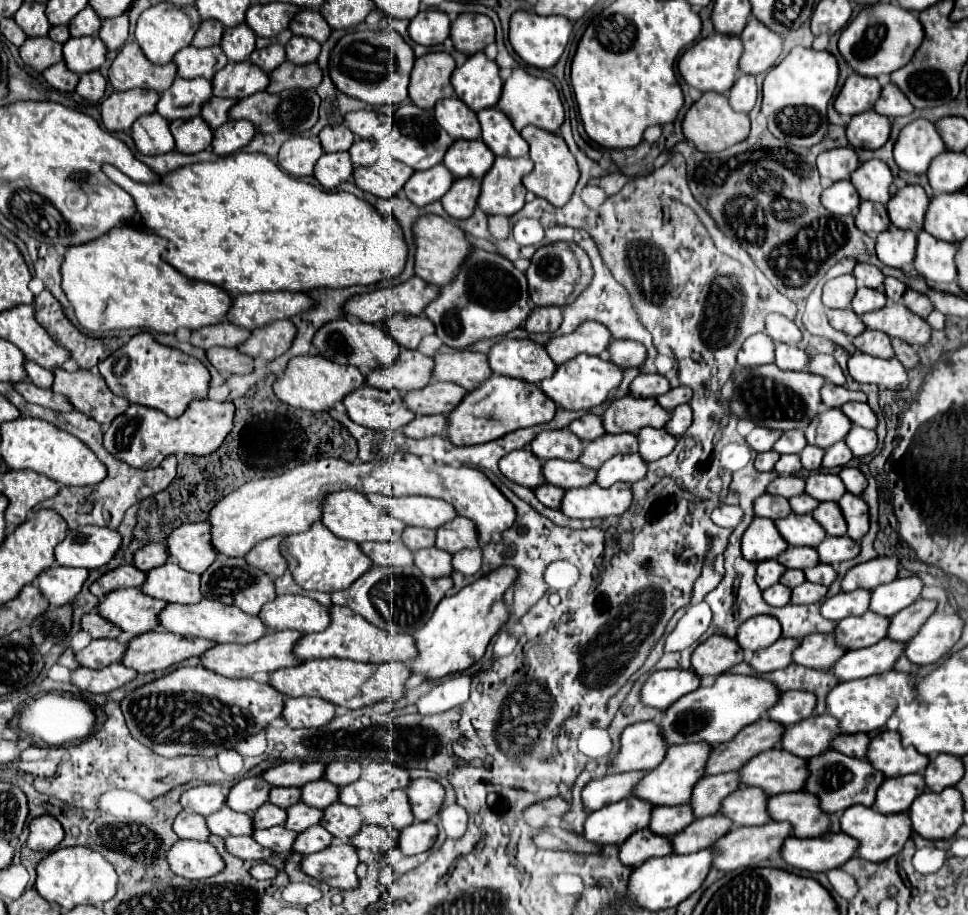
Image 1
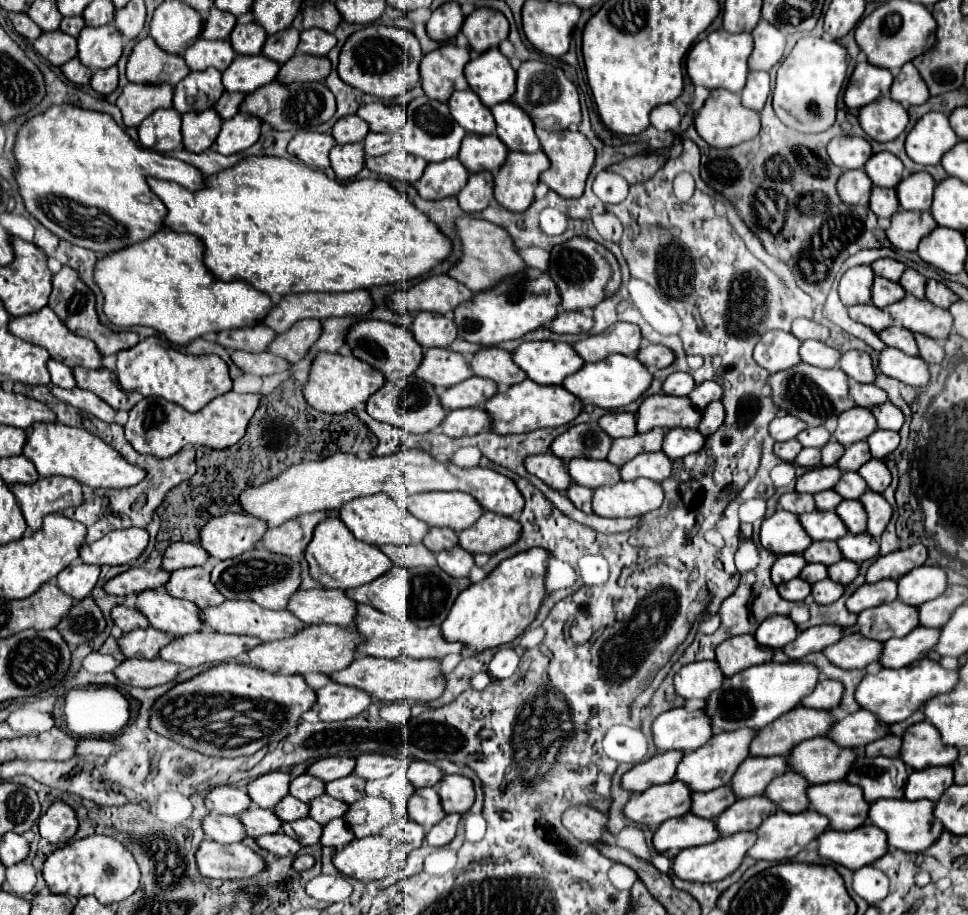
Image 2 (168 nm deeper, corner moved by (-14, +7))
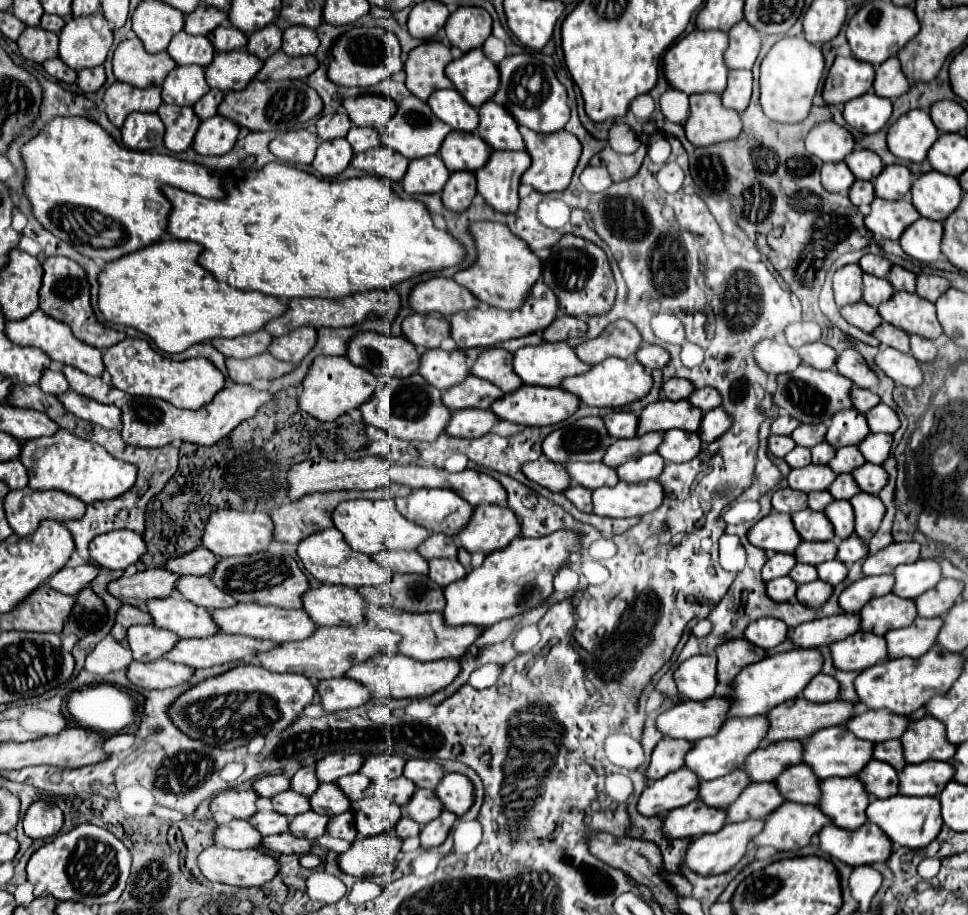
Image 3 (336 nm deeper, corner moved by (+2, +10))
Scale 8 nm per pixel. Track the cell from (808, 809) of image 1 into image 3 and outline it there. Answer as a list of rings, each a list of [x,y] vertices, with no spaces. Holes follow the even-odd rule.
[[[832,777],[822,781],[822,799],[818,807],[832,817],[832,823],[842,829],[858,829],[866,823],[866,807],[870,793],[858,777]]]

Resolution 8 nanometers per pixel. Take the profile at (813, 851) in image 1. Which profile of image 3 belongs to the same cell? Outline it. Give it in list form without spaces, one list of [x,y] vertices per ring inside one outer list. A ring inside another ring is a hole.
[[[864,823],[860,829],[848,831],[836,825],[826,825],[820,833],[820,849],[852,867],[858,865],[872,865],[886,861],[892,855],[892,843],[882,833],[878,825]]]

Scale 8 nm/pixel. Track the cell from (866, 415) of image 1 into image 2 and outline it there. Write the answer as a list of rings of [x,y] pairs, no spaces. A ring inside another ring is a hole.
[[[888,400],[886,404],[876,404],[876,406],[872,406],[870,412],[872,412],[874,418],[878,420],[878,428],[900,430],[900,426],[904,424],[904,414],[902,414],[900,408],[896,408],[890,400]]]

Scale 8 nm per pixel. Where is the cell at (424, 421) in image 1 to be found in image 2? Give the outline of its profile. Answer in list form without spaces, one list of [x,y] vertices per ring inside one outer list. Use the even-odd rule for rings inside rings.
[[[482,408],[450,410],[440,424],[440,432],[446,436],[474,436],[488,428],[488,416]]]

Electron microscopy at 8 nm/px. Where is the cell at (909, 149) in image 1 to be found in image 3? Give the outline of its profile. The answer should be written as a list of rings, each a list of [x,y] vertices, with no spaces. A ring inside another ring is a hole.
[[[912,109],[904,113],[888,129],[888,149],[904,161],[924,161],[928,149],[938,139],[938,129],[934,127],[930,115],[922,109]]]

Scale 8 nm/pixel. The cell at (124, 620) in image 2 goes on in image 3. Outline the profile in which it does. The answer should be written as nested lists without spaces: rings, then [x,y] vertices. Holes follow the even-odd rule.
[[[124,605],[118,615],[116,615],[116,623],[112,627],[112,637],[122,641],[126,637],[126,631],[128,627],[132,625],[152,625],[152,617],[148,611],[142,611],[138,607],[130,607],[130,605]]]

